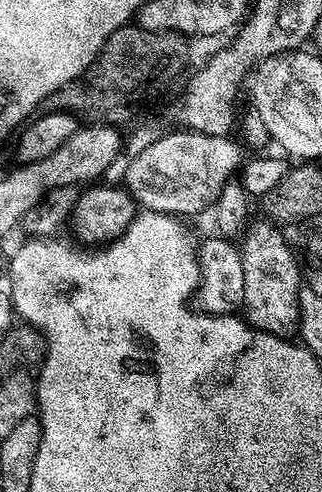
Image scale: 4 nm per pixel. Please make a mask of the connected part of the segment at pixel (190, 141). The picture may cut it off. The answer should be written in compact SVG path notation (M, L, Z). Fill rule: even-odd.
M176 131L158 135L147 150L132 157L133 161L125 168L123 186L144 211L186 218L214 207L224 184L242 167L243 148L232 135Z

